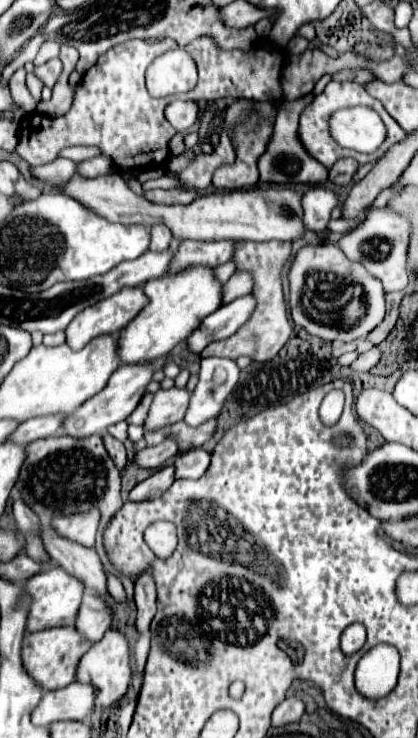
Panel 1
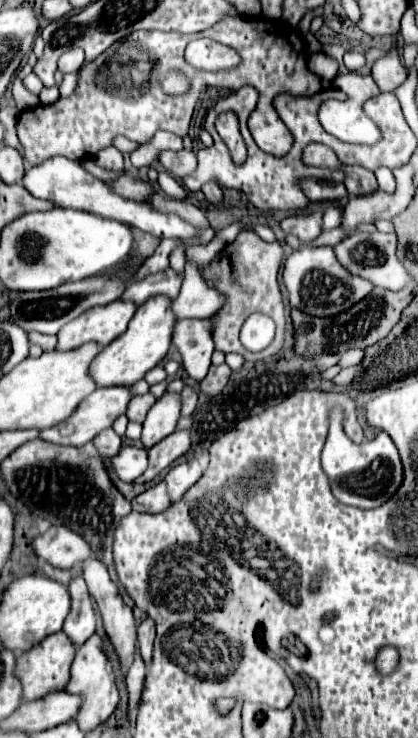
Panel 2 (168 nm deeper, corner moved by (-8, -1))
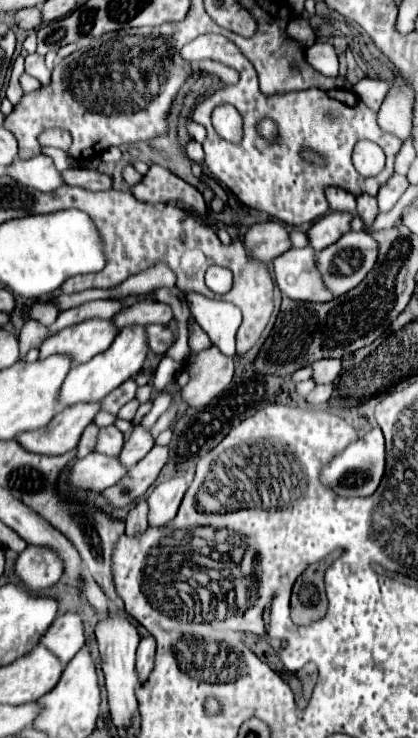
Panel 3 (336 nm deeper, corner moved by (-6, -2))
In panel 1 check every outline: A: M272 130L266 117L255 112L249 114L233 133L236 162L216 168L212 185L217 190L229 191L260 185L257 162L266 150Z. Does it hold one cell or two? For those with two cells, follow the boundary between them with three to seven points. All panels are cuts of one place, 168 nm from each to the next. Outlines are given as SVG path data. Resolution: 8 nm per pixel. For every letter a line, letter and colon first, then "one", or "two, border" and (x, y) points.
A: one

